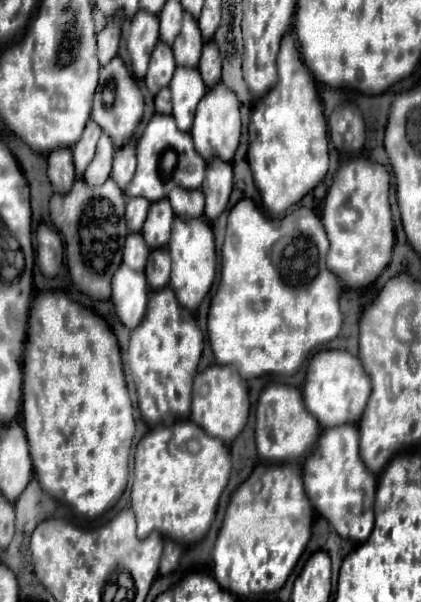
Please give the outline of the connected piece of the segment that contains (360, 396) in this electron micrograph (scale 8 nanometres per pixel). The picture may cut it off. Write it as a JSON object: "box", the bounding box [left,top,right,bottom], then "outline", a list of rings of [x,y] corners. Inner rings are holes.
{"box":[304,351,372,429],"outline":[[[320,351],[310,359],[306,381],[304,381],[304,405],[308,405],[308,411],[320,421],[322,429],[338,427],[344,423],[358,423],[366,401],[370,397],[372,385],[370,377],[364,371],[358,357],[350,355],[348,351]]]}

